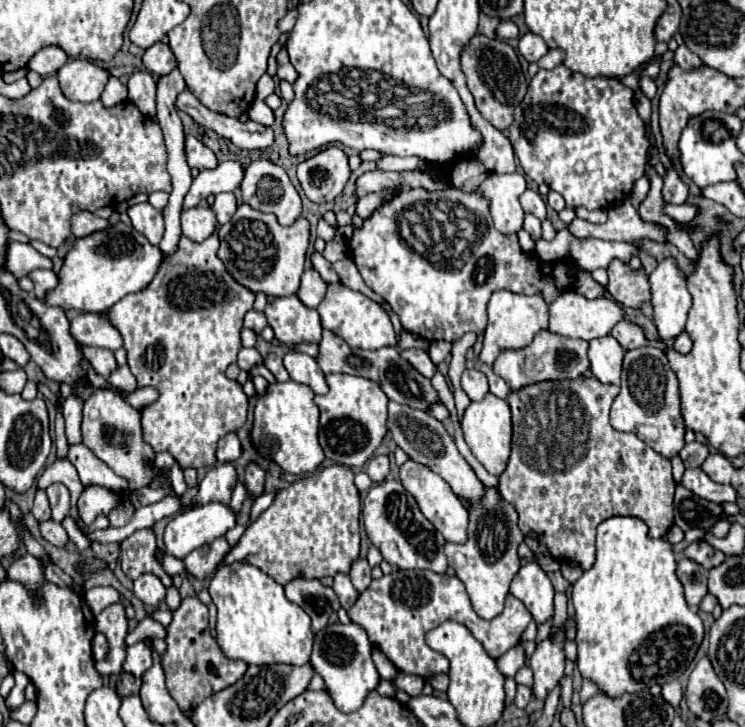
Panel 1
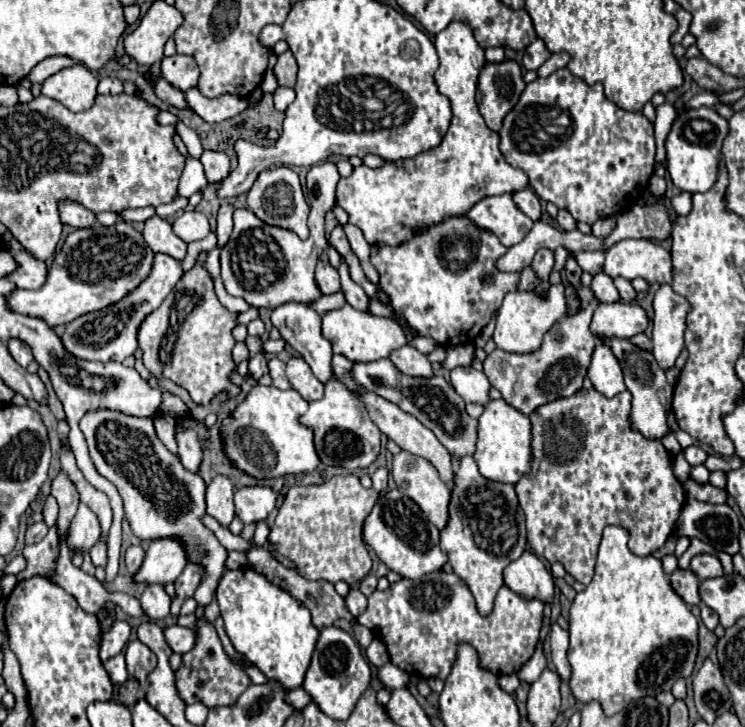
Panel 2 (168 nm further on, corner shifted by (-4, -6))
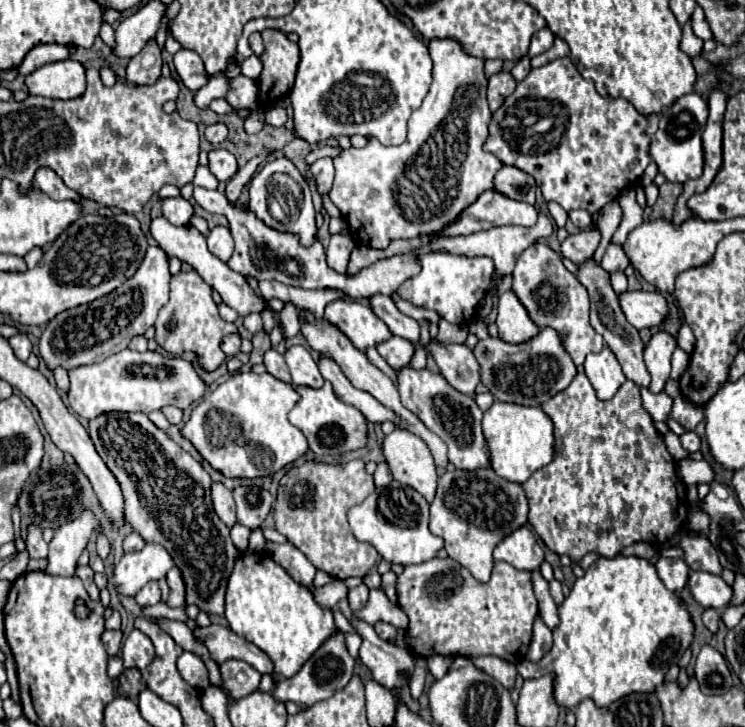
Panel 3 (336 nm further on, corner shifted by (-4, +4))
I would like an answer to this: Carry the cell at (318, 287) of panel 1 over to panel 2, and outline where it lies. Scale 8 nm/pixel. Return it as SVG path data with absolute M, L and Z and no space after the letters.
M320 259L316 265L316 285L322 295L334 295L340 289L340 279L338 271L330 267L328 259Z

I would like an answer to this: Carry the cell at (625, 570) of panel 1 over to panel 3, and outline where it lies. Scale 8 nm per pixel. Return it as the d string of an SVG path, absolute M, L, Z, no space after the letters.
M600 557L588 567L582 579L576 579L570 595L558 605L558 617L560 623L552 631L552 649L538 663L524 659L516 669L524 679L554 673L554 701L558 701L560 709L572 709L584 699L592 699L596 707L608 707L630 693L652 693L664 681L670 665L680 661L680 655L684 655L694 637L686 603L682 603L676 593L668 591L656 575L654 565L640 557Z

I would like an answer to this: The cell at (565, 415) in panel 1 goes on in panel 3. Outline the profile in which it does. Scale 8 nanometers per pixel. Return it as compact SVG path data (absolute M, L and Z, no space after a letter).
M578 373L574 381L564 391L550 397L542 409L554 423L556 457L552 465L536 471L522 487L530 499L528 523L550 551L568 555L578 563L592 551L602 557L616 557L622 547L636 541L650 545L666 543L682 531L688 515L686 487L676 475L674 457L666 451L662 435L654 429L652 417L642 407L640 391L634 381L626 381L612 399L600 401L588 377Z

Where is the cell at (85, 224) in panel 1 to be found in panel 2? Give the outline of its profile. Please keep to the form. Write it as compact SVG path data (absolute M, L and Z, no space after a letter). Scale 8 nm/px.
M64 201L60 205L60 217L62 217L62 223L66 223L74 229L90 229L96 223L96 215L92 211L88 211L86 207L82 207L80 203Z

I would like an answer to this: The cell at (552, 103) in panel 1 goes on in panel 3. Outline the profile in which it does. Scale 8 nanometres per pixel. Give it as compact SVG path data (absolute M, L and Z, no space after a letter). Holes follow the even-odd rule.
M568 57L554 59L548 65L530 69L530 73L520 81L512 95L506 97L502 107L492 115L490 135L484 149L496 155L504 165L514 165L524 173L532 175L546 201L556 201L564 211L586 209L590 213L600 211L606 203L614 201L626 187L638 183L640 175L650 163L648 141L658 129L658 115L644 117L632 103L616 99L614 103L602 97L592 81L580 77L578 69ZM618 115L620 115L620 147L618 147Z

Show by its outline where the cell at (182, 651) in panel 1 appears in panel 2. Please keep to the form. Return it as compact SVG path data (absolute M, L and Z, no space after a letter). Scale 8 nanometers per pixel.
M196 619L196 645L182 655L182 665L176 671L176 689L184 703L204 703L206 707L218 707L236 703L236 699L248 689L250 677L242 667L232 663L226 655L216 629L206 619Z

